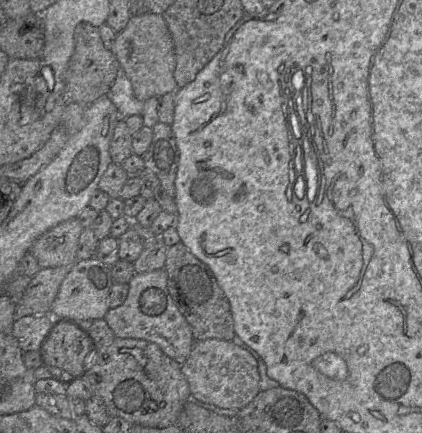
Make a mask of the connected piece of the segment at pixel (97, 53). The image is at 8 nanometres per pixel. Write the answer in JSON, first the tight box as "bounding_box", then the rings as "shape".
{"bounding_box":[65,22,119,105],"shape":[[[86,22],[78,24],[74,31],[74,51],[65,75],[67,100],[90,105],[103,96],[107,96],[119,68],[117,58],[103,44],[99,28]]]}

